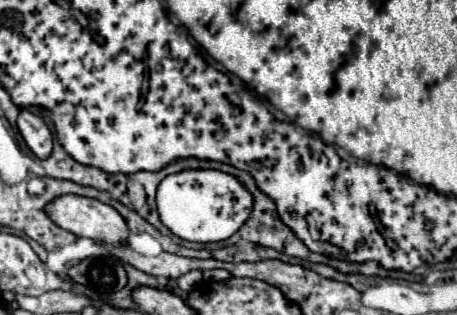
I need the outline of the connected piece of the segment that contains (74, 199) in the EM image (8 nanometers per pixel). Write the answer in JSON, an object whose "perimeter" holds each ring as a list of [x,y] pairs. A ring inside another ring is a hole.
{"perimeter":[[[61,195],[45,205],[45,213],[55,225],[59,225],[65,231],[71,231],[77,237],[89,237],[89,239],[97,239],[109,245],[119,245],[129,235],[125,219],[111,205],[105,205],[97,199],[89,199],[81,195]]]}

